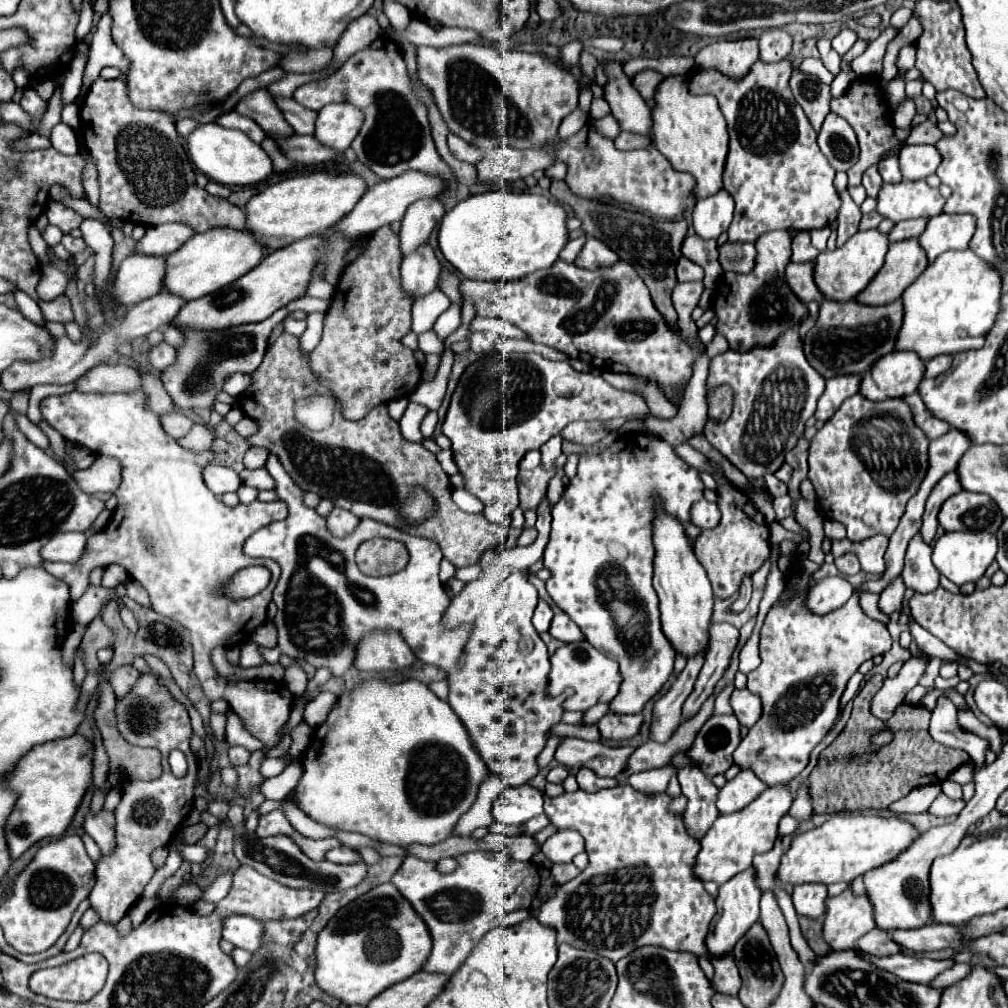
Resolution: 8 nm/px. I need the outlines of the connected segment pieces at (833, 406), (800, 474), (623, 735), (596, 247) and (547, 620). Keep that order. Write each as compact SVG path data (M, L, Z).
M845 374L845 376L829 378L827 388L825 388L825 392L817 404L815 418L821 422L827 422L837 412L837 408L841 406L841 402L845 398L859 392L859 382L861 382L859 374Z
M801 436L797 446L785 454L785 462L789 462L793 466L793 478L789 482L789 496L791 498L799 496L795 492L799 492L801 480L807 478L807 470L809 470L807 468L807 454L809 454L809 440L805 436Z
M605 714L599 722L597 728L601 732L603 740L613 740L613 742L621 742L621 740L629 740L639 732L639 726L643 722L641 714Z
M587 238L585 246L581 248L579 256L575 258L575 264L579 268L587 268L587 270L597 270L597 268L605 268L605 266L613 266L619 260L619 256L605 246L601 240L597 238Z
M539 600L537 608L535 608L535 614L533 614L533 626L539 634L543 632L549 632L549 626L551 626L551 618L553 618L553 610L549 608L549 604L545 600Z

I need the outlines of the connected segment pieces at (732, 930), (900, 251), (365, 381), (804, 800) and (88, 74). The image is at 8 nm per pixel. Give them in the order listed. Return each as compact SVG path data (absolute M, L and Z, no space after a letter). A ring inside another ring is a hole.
M753 866L743 870L741 874L733 876L729 882L719 886L719 894L715 898L717 902L717 914L712 920L709 933L705 938L705 946L711 958L721 958L733 950L737 940L755 924L759 922L759 898L761 890L755 886L755 870Z
M917 238L891 242L883 270L879 270L877 278L873 278L873 282L863 294L857 296L857 300L871 306L889 304L897 300L927 266L927 254L921 250Z
M389 226L379 228L371 234L365 252L349 264L339 286L333 294L333 304L325 314L325 328L319 346L309 354L313 374L333 392L333 396L341 402L343 416L347 420L361 420L369 410L387 402L395 396L405 396L419 384L419 370L413 350L401 344L401 338L411 332L411 298L401 288L399 266L401 266L399 238L391 232Z
M803 782L800 789L797 792L797 798L793 802L789 813L792 817L798 819L799 821L807 821L813 815L811 799L809 795L808 785Z
M105 14L97 22L97 32L91 42L91 58L85 68L81 92L87 92L87 88L99 78L101 68L107 64L121 64L121 72L123 74L129 72L129 60L123 56L123 52L117 46L113 46L109 28L111 28L111 18L109 18L109 14Z

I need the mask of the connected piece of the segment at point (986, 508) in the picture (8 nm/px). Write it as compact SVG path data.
M961 490L947 498L939 512L939 526L945 532L953 530L985 530L995 534L1003 522L997 504L985 494Z

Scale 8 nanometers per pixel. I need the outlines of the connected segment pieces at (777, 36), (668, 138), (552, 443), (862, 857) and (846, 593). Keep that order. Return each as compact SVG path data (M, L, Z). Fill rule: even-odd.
M765 30L759 36L759 48L761 48L761 60L763 62L777 62L789 56L793 46L793 38L785 30Z
M669 76L659 84L655 94L657 106L653 110L653 144L675 170L689 172L695 178L693 198L701 200L723 188L729 134L717 98L711 94L689 94L685 84L685 76Z
M553 436L549 442L545 442L545 446L541 446L541 464L543 468L553 468L553 462L555 458L561 454L561 442L563 438L561 436Z
M833 816L823 826L795 834L787 852L781 856L781 864L775 878L783 884L833 884L833 882L853 882L859 874L879 868L895 860L909 844L919 838L919 832L905 820L879 818L879 816Z
M823 578L807 592L807 608L815 614L827 614L841 608L853 594L853 586L843 578Z

